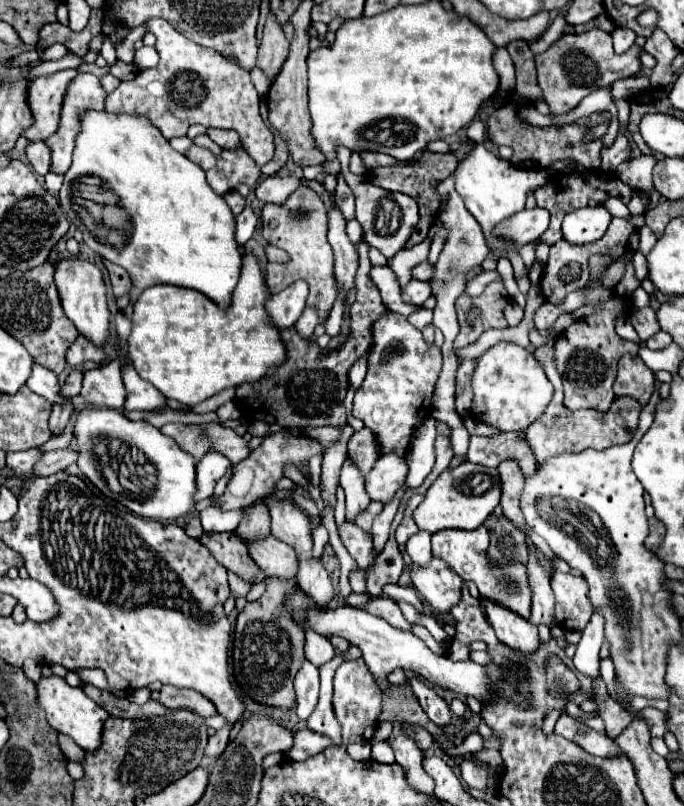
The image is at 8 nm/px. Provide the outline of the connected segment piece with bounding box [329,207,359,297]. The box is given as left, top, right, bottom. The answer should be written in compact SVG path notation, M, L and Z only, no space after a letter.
M337 207L329 211L329 243L335 253L335 277L337 287L345 289L345 297L355 285L355 271L357 271L357 253L351 241L345 235L345 219Z

